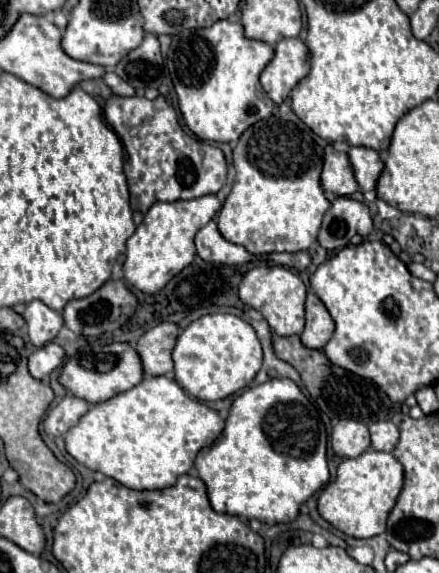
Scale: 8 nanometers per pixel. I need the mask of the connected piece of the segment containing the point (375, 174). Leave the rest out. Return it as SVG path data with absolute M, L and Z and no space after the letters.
M351 147L349 149L349 159L355 171L355 179L361 187L361 191L371 191L377 187L377 179L383 171L383 161L381 155L375 149L367 147Z

